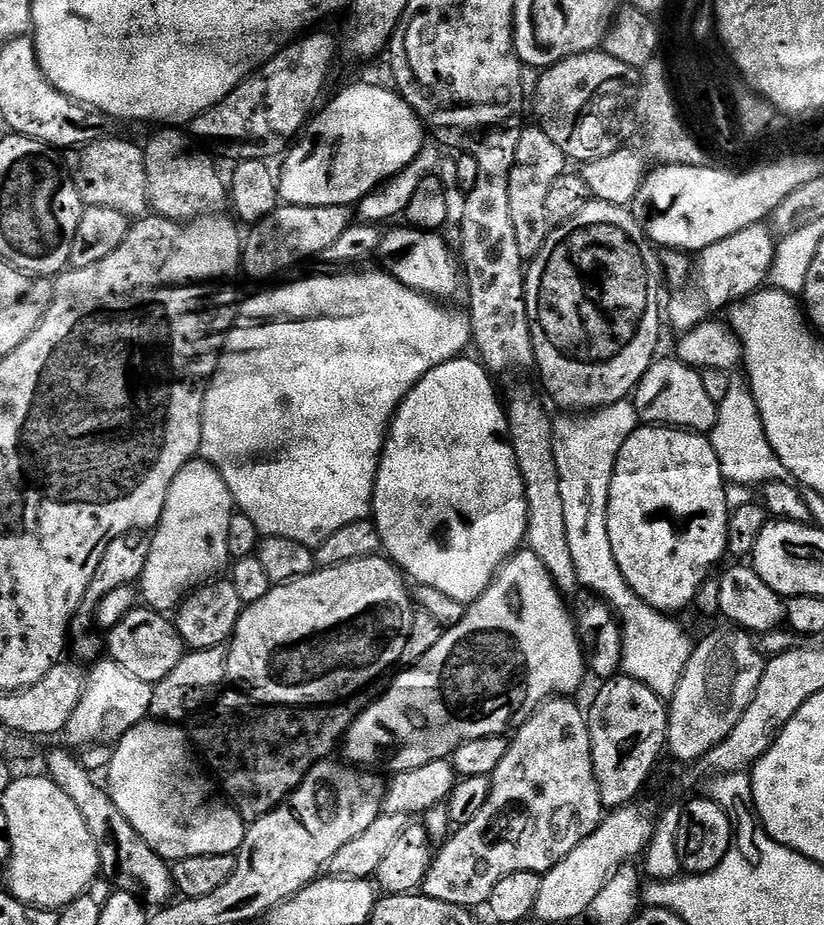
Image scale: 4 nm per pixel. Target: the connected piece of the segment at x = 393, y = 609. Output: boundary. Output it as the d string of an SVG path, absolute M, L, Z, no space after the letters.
M381 554L370 558L358 558L333 568L320 568L308 576L292 580L288 584L277 584L266 594L266 598L247 605L238 618L238 626L233 632L230 643L227 645L228 680L249 700L261 706L324 706L329 702L339 701L341 698L351 697L359 688L367 686L371 680L376 680L391 664L400 664L402 650L406 650L406 642L410 638L412 623L416 617L414 611L414 596L411 591L404 589L406 577L387 555Z

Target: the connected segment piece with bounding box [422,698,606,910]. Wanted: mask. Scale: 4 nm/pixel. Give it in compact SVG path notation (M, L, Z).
M572 698L545 700L523 724L515 729L516 737L514 735L511 737L502 762L498 762L498 766L490 777L492 785L490 786L490 798L486 798L486 806L482 806L482 810L478 810L478 815L471 822L459 825L448 839L439 845L438 851L433 855L430 870L424 879L423 895L438 898L438 902L450 902L454 906L479 909L479 904L481 906L487 905L488 899L494 894L494 886L498 886L498 882L502 882L502 878L510 878L510 874L522 874L523 872L541 874L549 872L555 864L562 862L562 858L566 858L570 854L570 850L574 850L574 846L578 846L578 842L582 842L582 838L590 838L590 834L594 834L594 830L606 815L606 809L599 796L598 782L595 781L588 717L585 709L580 709L574 701L575 699Z

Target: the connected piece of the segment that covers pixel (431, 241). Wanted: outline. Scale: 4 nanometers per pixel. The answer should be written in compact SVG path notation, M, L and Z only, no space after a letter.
M403 226L385 231L380 238L378 260L381 260L383 271L393 276L402 286L410 286L410 290L421 292L423 296L431 296L441 302L448 302L451 296L461 295L462 272L458 267L457 257L448 249L446 241L440 237L439 231L426 232L422 228Z

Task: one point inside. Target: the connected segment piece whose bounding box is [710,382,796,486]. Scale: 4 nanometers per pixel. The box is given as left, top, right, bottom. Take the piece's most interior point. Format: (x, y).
(745, 456)

